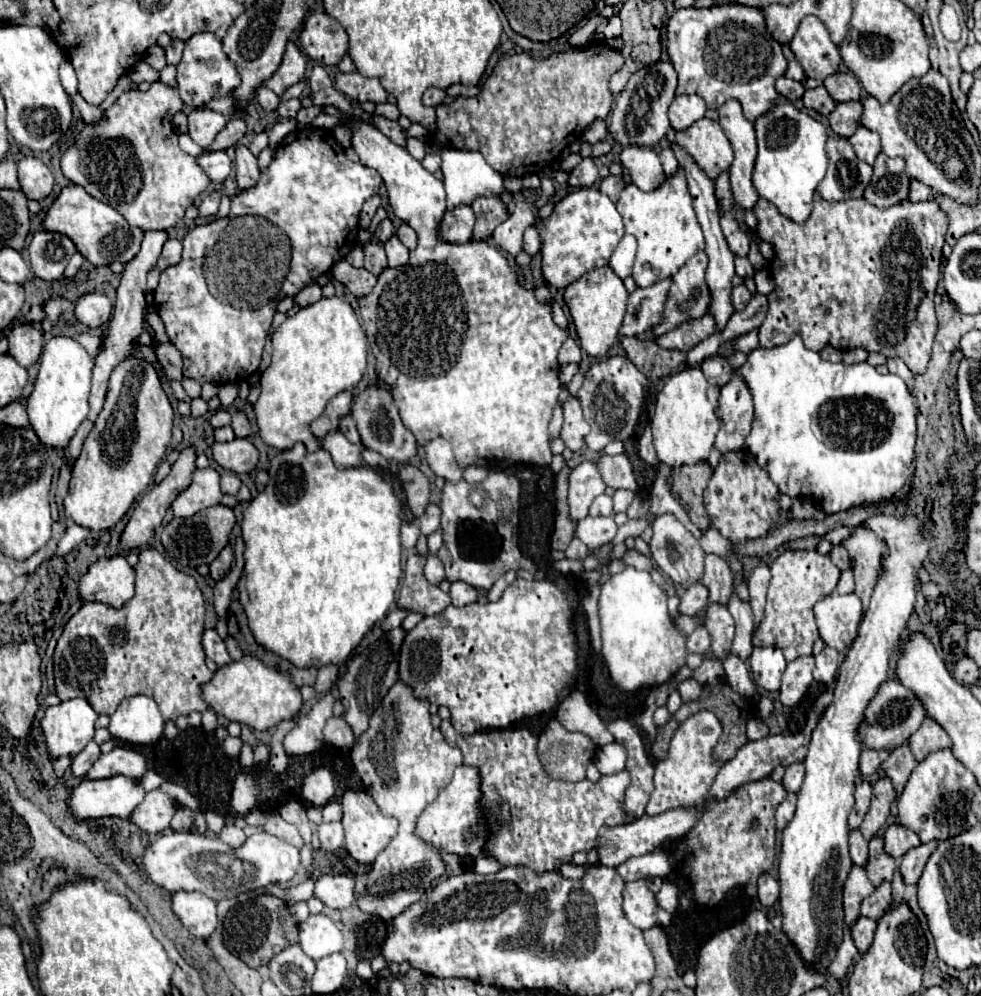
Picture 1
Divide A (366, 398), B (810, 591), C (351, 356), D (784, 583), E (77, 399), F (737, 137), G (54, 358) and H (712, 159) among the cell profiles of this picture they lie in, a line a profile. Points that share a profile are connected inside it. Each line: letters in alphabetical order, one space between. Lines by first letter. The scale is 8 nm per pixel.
A
B D
C
E G
F
H

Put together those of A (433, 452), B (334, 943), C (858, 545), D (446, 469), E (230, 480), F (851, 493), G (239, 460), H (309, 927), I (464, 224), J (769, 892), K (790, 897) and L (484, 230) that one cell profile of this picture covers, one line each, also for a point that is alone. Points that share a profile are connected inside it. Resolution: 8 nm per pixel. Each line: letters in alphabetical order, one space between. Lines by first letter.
A D
B H
C
E
F
G
I
J
K
L

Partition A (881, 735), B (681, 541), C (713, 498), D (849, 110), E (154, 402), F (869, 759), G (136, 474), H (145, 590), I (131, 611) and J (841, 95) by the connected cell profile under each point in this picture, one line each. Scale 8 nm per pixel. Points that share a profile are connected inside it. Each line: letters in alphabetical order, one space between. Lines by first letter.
A
B
C
D
E G
F
H I
J

